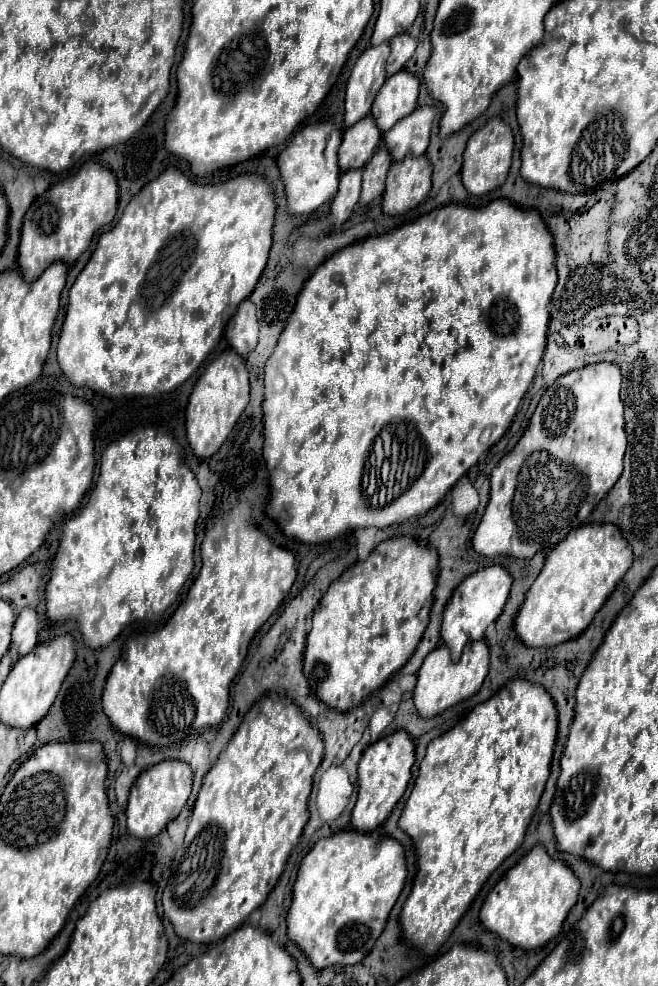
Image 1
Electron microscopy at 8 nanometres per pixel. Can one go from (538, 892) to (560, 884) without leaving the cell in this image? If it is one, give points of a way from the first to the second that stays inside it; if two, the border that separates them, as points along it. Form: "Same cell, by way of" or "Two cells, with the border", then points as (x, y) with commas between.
Same cell, by way of (557, 873)

